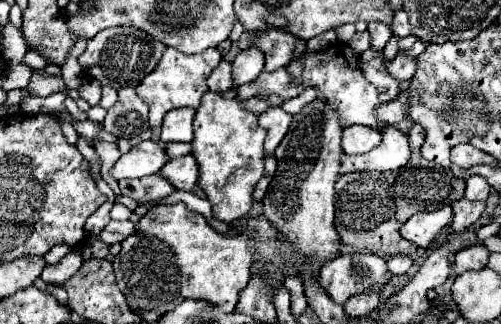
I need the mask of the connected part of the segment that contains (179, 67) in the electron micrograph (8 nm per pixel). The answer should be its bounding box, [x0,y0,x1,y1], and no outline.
[136,48,222,126]

